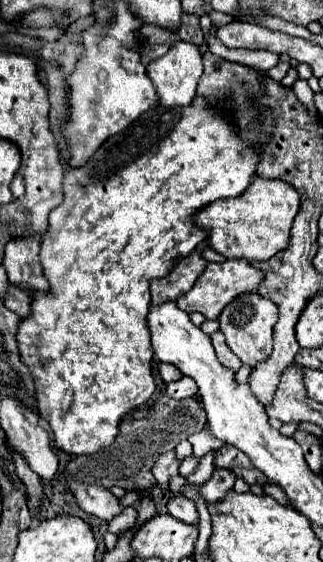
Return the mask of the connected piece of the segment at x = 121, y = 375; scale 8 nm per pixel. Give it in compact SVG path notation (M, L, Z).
M195 97L195 101L185 107L167 107L167 109L155 107L155 109L145 111L127 129L123 129L121 133L107 139L85 167L69 169L65 173L65 179L63 179L65 199L49 215L51 225L41 241L41 253L39 253L39 259L41 259L45 277L49 279L51 291L49 291L49 295L39 295L39 293L33 295L33 315L29 315L29 319L23 319L19 323L21 361L31 369L31 373L35 377L37 411L41 417L45 417L49 421L51 431L55 435L55 445L61 451L71 453L71 455L89 455L89 453L97 453L99 449L111 445L117 437L117 431L119 431L117 427L119 427L121 417L151 397L151 393L155 391L155 379L151 373L153 349L151 349L151 339L149 339L149 329L147 329L147 313L149 313L147 303L151 303L149 281L153 277L169 275L169 271L173 269L173 265L179 259L193 253L197 249L197 245L207 239L207 231L193 223L193 215L217 199L241 195L251 185L251 179L255 177L259 161L261 161L259 149L255 145L247 145L241 139L235 125L229 123L229 119L225 117L225 111L217 111L217 107L211 107L203 97Z

